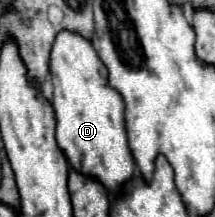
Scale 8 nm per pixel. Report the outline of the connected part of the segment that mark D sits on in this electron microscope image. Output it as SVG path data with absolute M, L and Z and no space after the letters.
M60 31L50 55L50 73L54 81L52 107L56 113L56 141L60 149L76 171L96 175L108 191L116 191L128 175L134 175L134 159L130 151L126 157L124 99L108 85L108 71L92 41L76 31Z

